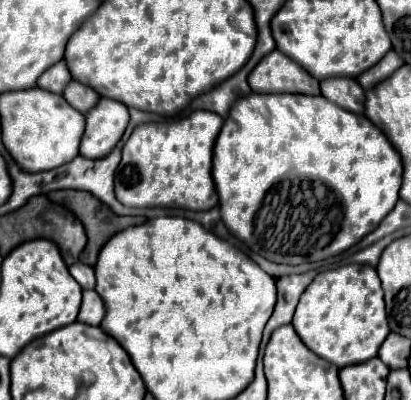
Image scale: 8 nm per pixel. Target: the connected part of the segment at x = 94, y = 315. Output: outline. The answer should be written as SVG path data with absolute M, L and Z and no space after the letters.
M84 290L82 292L82 306L78 314L78 322L98 326L104 318L104 302L96 294L96 290Z

